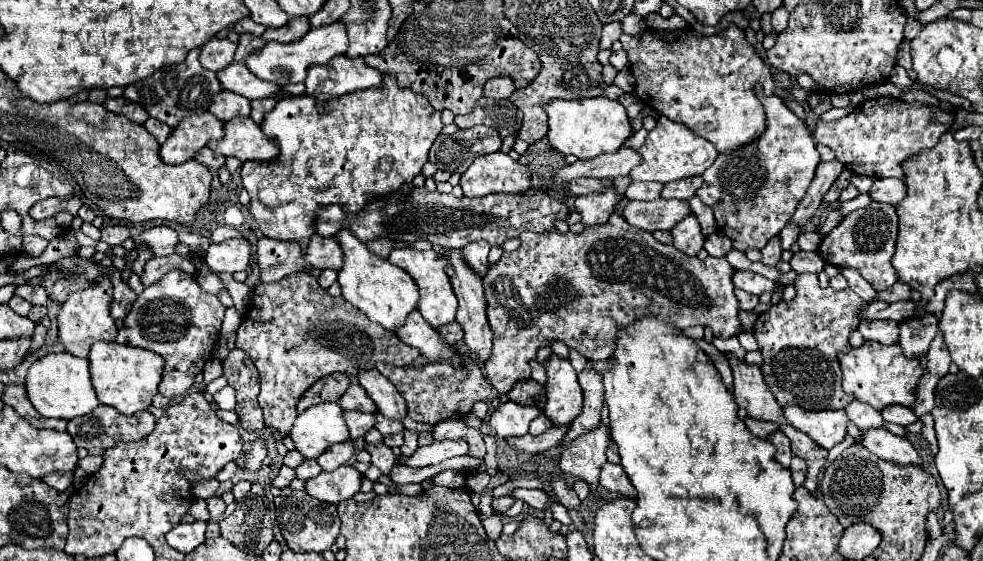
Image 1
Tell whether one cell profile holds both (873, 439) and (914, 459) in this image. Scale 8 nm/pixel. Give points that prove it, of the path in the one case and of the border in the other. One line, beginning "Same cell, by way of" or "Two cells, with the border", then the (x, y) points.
Same cell, by way of (885, 441), (910, 451)

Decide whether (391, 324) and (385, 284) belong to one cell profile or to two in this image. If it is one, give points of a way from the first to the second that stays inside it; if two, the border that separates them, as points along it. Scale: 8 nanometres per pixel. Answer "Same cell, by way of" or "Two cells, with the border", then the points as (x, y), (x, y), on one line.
Same cell, by way of (395, 311)

